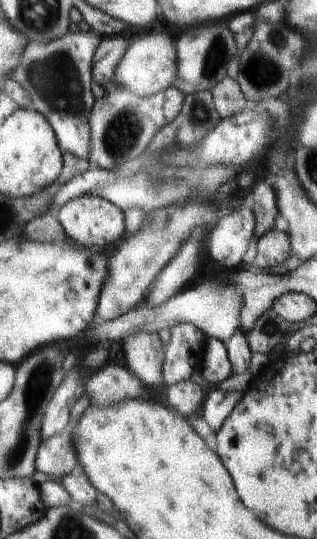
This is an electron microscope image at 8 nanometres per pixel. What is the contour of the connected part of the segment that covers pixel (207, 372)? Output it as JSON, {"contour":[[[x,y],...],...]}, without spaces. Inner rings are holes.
{"contour":[[[207,337],[207,354],[201,374],[210,384],[219,384],[232,375],[226,346],[220,340]]]}

